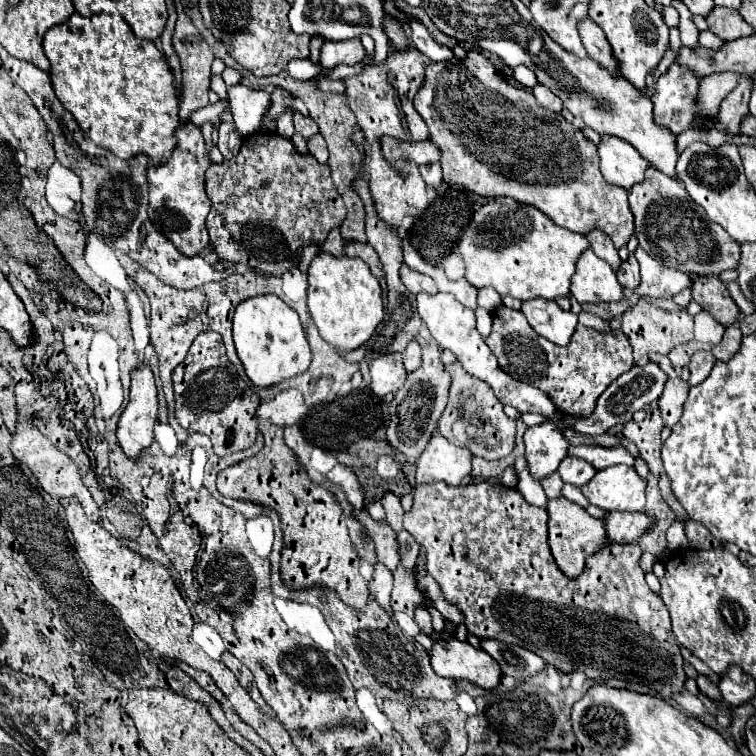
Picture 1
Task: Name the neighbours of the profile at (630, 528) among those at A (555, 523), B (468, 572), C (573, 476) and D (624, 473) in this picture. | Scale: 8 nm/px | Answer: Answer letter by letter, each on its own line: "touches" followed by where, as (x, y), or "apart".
A: touches (605, 530)
B: touches (621, 543)
C: apart
D: touches (625, 511)

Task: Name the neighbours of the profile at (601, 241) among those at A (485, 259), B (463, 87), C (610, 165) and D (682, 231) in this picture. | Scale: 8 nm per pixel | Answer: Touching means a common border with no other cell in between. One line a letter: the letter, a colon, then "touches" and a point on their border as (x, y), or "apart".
A: touches (588, 241)
B: touches (606, 235)
C: apart
D: apart

